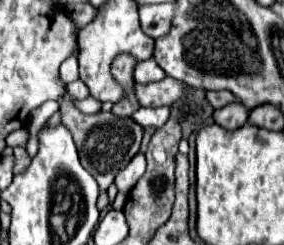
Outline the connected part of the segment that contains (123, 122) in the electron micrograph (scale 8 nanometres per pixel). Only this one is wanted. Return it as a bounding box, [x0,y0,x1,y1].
[61,94,143,192]

